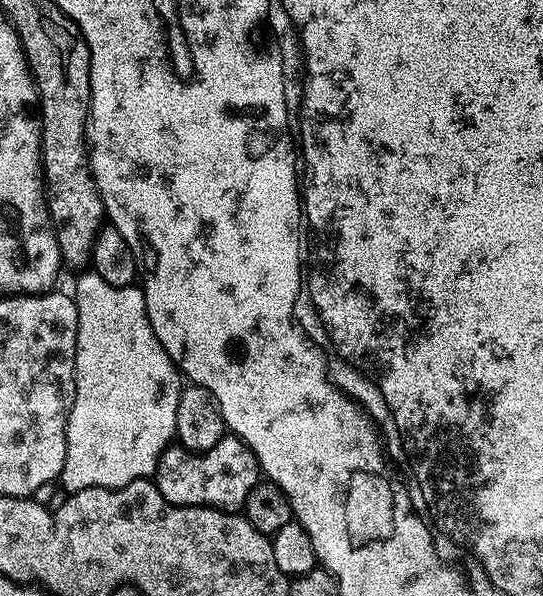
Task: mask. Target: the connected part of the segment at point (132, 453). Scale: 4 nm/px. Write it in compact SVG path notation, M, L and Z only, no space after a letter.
M91 270L79 273L76 280L76 292L74 299L78 310L78 330L76 331L76 371L74 373L74 395L70 400L68 410L68 425L66 426L66 462L62 466L58 477L58 484L65 493L71 494L87 488L121 488L135 480L146 480L155 477L156 463L160 460L160 454L173 443L176 434L176 419L178 418L178 398L182 387L180 369L162 350L162 342L154 334L150 326L150 318L146 314L146 298L143 287L136 284L126 286L110 286L110 282L98 278L98 274Z

